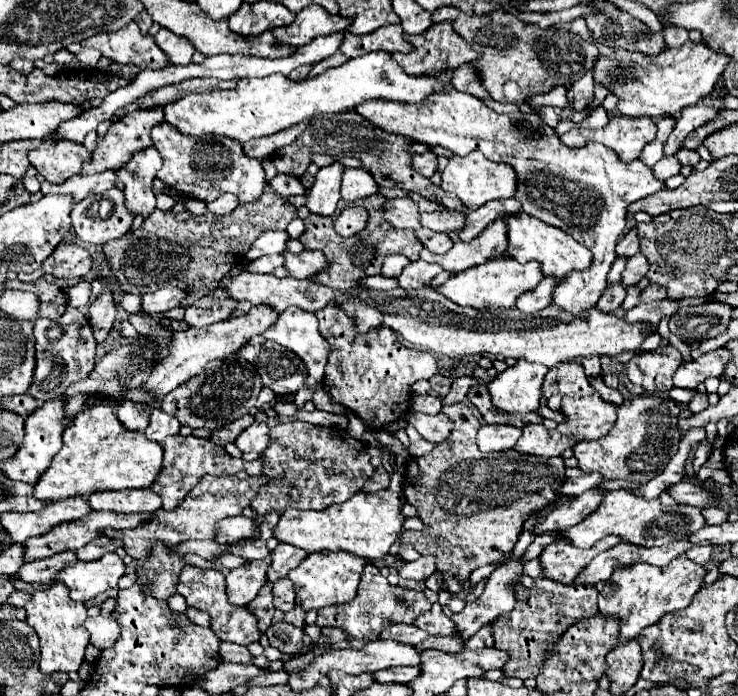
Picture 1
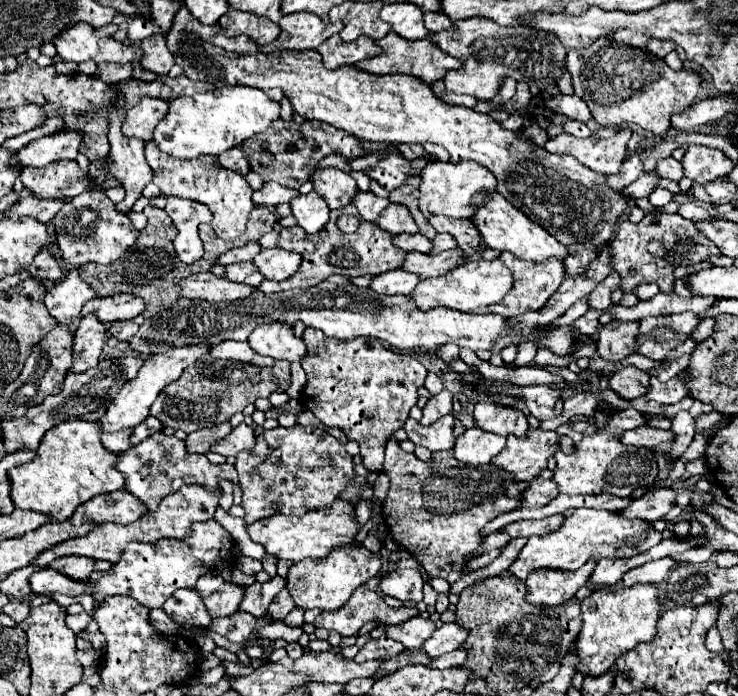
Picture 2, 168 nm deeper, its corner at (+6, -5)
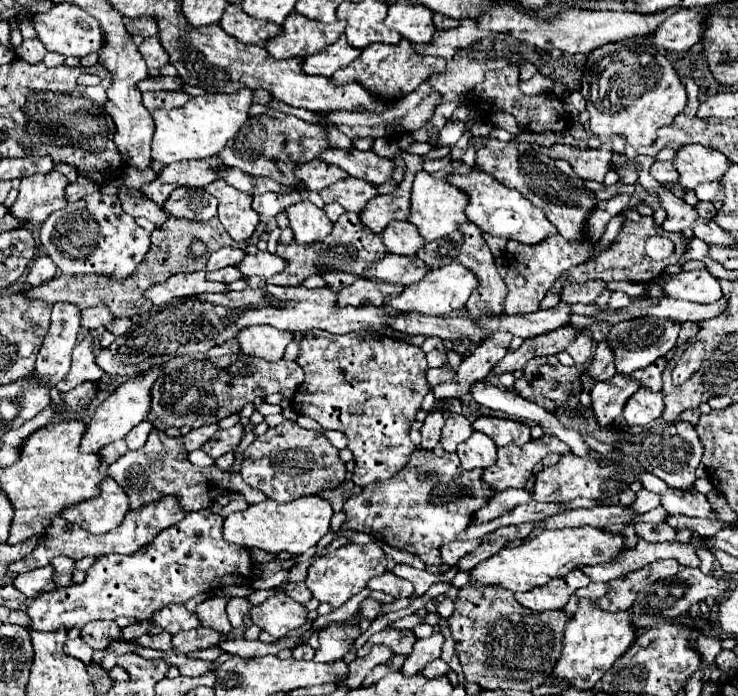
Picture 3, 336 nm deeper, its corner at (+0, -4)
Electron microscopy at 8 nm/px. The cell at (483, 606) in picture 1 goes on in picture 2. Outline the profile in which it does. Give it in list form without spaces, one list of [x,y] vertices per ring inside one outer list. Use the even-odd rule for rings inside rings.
[[[444,623],[440,629],[436,629],[432,633],[432,637],[428,637],[422,645],[424,653],[430,659],[436,659],[448,651],[458,649],[466,639],[466,631],[462,627],[456,627],[456,623]]]

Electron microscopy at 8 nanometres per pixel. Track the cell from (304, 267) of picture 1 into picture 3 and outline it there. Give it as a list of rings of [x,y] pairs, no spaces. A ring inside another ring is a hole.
[[[258,252],[254,256],[246,256],[238,268],[242,270],[242,274],[248,276],[260,276],[260,278],[270,278],[274,274],[280,274],[286,268],[286,260],[278,258],[278,254],[270,254],[266,252]]]

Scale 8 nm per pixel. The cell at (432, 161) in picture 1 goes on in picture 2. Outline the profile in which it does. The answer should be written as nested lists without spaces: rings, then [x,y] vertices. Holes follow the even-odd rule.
[[[386,155],[374,167],[366,169],[364,175],[370,181],[376,181],[380,187],[392,191],[392,189],[406,183],[408,171],[410,171],[410,161],[408,159],[404,159],[400,155]]]

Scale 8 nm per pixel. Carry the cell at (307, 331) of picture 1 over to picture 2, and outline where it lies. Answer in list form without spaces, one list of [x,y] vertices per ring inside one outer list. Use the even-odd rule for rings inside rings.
[[[268,323],[256,327],[248,337],[248,345],[258,355],[272,359],[302,361],[304,357],[304,341],[294,335],[292,327],[284,327],[284,323]]]

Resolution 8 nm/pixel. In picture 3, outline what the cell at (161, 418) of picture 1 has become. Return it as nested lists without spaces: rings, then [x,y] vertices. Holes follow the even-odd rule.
[[[144,420],[144,422],[140,422],[138,426],[134,426],[134,428],[128,432],[128,436],[126,436],[128,448],[130,448],[130,450],[138,450],[138,448],[146,442],[150,430],[154,430],[154,426],[150,426],[150,420]]]

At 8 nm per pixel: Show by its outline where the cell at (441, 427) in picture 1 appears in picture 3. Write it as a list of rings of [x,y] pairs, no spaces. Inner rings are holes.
[[[454,414],[446,420],[442,428],[440,444],[446,452],[456,452],[456,446],[462,444],[466,438],[470,438],[470,434],[472,434],[472,422],[462,414]]]

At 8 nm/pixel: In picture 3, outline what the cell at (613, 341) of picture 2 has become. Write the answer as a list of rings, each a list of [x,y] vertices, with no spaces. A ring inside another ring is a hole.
[[[606,340],[598,342],[588,372],[592,376],[596,376],[598,380],[608,380],[616,374],[616,370],[614,370],[614,350],[610,350],[610,346],[606,346]]]

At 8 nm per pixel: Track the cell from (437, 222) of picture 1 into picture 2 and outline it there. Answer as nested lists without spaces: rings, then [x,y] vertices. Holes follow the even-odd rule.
[[[390,203],[380,217],[374,221],[374,225],[378,225],[380,229],[396,235],[396,233],[416,233],[418,227],[412,219],[412,213],[404,207],[404,205],[394,205]]]

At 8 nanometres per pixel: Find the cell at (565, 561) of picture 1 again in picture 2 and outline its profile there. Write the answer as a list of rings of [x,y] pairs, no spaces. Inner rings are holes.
[[[586,563],[576,571],[532,571],[526,583],[526,601],[534,605],[562,605],[588,583],[596,563]]]

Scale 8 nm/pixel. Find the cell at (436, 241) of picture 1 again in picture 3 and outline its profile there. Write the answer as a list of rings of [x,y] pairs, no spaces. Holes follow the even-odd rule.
[[[390,222],[382,232],[382,240],[388,252],[404,256],[414,256],[426,244],[418,234],[418,228],[410,222]]]

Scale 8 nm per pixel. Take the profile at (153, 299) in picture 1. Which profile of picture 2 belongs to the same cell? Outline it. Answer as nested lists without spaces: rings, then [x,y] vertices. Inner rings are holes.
[[[118,293],[110,297],[98,297],[85,303],[82,315],[94,313],[102,323],[114,323],[122,319],[132,319],[144,311],[144,301],[128,295]]]

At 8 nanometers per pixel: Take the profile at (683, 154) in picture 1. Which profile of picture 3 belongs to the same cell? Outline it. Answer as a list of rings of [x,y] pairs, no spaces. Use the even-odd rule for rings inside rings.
[[[654,162],[652,164],[652,176],[664,186],[678,184],[678,170],[674,170],[672,162]]]

